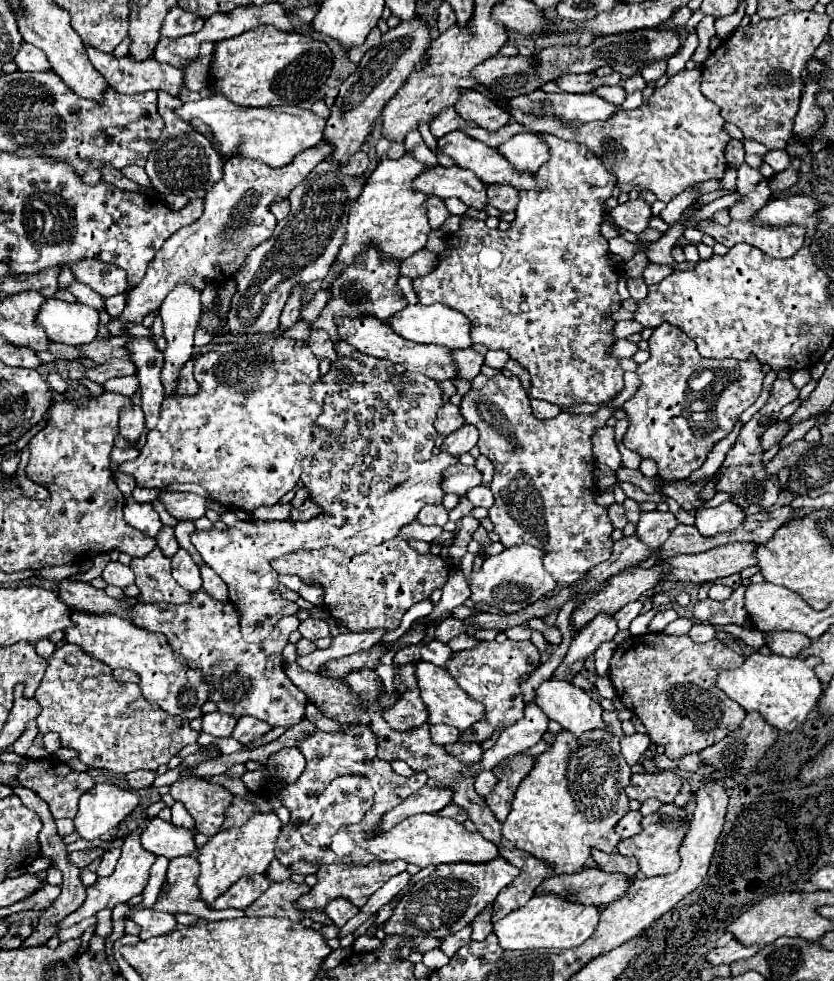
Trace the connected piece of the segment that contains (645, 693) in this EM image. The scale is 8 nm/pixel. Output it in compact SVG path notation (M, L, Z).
M648 632L642 636L626 638L614 650L610 658L608 678L620 702L624 704L624 708L632 710L640 718L640 722L646 726L650 740L654 744L662 744L666 748L664 754L676 760L686 754L702 752L704 748L716 744L720 738L724 738L728 732L736 730L742 724L746 710L716 688L716 674L726 668L736 668L740 666L740 662L744 662L744 656L736 654L734 650L730 650L718 640L698 644L688 634L668 636L664 632Z

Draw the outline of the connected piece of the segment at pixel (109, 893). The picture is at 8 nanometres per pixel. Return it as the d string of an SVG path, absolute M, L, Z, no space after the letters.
M142 824L140 828L136 828L132 834L128 834L128 836L124 838L124 844L122 844L122 856L120 856L118 864L116 864L114 874L108 876L108 878L98 878L90 888L86 888L88 896L86 896L84 904L82 904L76 912L72 912L70 916L66 916L66 918L58 924L58 930L70 928L70 926L74 926L76 922L80 922L82 918L90 918L90 916L94 916L96 912L100 912L100 910L104 910L104 908L110 908L110 910L112 910L116 904L124 904L124 902L128 902L132 896L142 894L142 890L146 888L146 882L148 882L150 868L152 868L152 864L154 864L154 860L156 860L154 854L144 852L144 848L140 846L138 836L140 836L140 830L142 830L142 828L144 828L144 824Z

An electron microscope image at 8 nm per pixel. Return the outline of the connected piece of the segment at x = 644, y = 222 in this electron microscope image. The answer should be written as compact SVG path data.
M638 198L638 200L628 200L624 204L618 204L614 210L610 210L610 216L620 228L632 234L640 234L648 226L652 212L650 206L642 198Z

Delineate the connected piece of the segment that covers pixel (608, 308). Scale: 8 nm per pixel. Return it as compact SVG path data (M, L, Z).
M536 134L538 138L546 140L548 150L550 150L550 158L548 162L534 174L536 182L540 184L540 190L520 190L520 202L516 208L516 218L510 224L510 228L506 232L502 230L490 229L482 220L468 220L464 218L458 230L458 242L450 244L444 252L438 254L438 266L420 278L412 280L414 292L418 296L418 300L422 304L432 304L432 302L442 302L454 310L460 310L472 324L472 342L480 342L490 350L504 350L510 354L512 360L516 360L524 370L528 370L530 374L530 398L540 398L546 400L550 404L556 404L558 408L566 410L570 406L576 404L602 404L610 398L614 398L622 388L624 388L624 380L622 374L624 370L620 370L618 360L610 358L606 354L606 350L614 344L612 342L612 326L614 322L606 320L608 312L616 312L618 306L618 290L616 290L616 282L618 282L618 270L612 268L610 262L610 250L608 250L608 240L604 240L604 236L600 234L600 224L602 224L602 212L604 212L604 200L608 200L612 196L612 190L616 186L616 176L604 166L604 162L592 154L586 146L574 144L574 142L564 142L552 134Z

